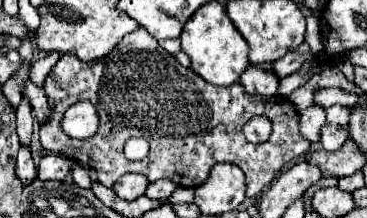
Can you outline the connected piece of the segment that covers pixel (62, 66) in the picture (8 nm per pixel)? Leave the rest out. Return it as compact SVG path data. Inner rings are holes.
M142 27L126 35L110 55L98 61L86 63L86 61L78 61L78 57L60 55L58 63L46 77L44 93L52 109L52 119L40 127L42 147L54 153L62 153L78 161L84 167L96 169L98 181L106 187L112 187L124 173L144 173L150 181L166 177L166 179L172 179L180 187L198 187L206 181L210 169L216 163L232 163L232 165L238 165L246 175L246 185L248 185L246 197L256 199L278 177L284 165L288 165L294 157L300 157L310 151L310 141L304 139L302 133L298 131L298 111L294 109L292 103L288 103L288 99L278 97L278 95L252 97L250 93L242 89L240 83L234 83L228 87L210 85L208 81L202 81L202 77L198 77L198 73L194 73L192 69L182 67L174 55L166 51L162 53L162 47L158 45L158 41L150 37L150 33L146 33L146 29ZM80 101L90 101L96 107L98 117L100 117L100 127L96 135L84 141L68 137L60 127L66 109ZM254 115L264 115L272 121L270 141L262 145L254 145L246 141L244 131L242 131L246 121L252 119ZM130 137L144 137L150 143L150 153L140 163L130 163L122 153L122 147Z

